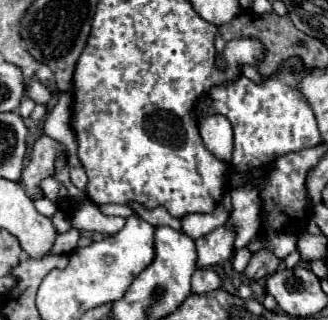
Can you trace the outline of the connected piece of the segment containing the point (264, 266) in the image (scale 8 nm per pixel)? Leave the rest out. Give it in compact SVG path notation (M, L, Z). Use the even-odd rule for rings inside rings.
M263 251L263 253L255 253L253 257L251 257L251 261L249 261L249 265L247 265L247 269L245 269L245 277L247 279L265 279L267 275L271 275L271 273L275 273L277 271L277 267L279 267L279 259L273 255L273 253L269 253L269 251Z

